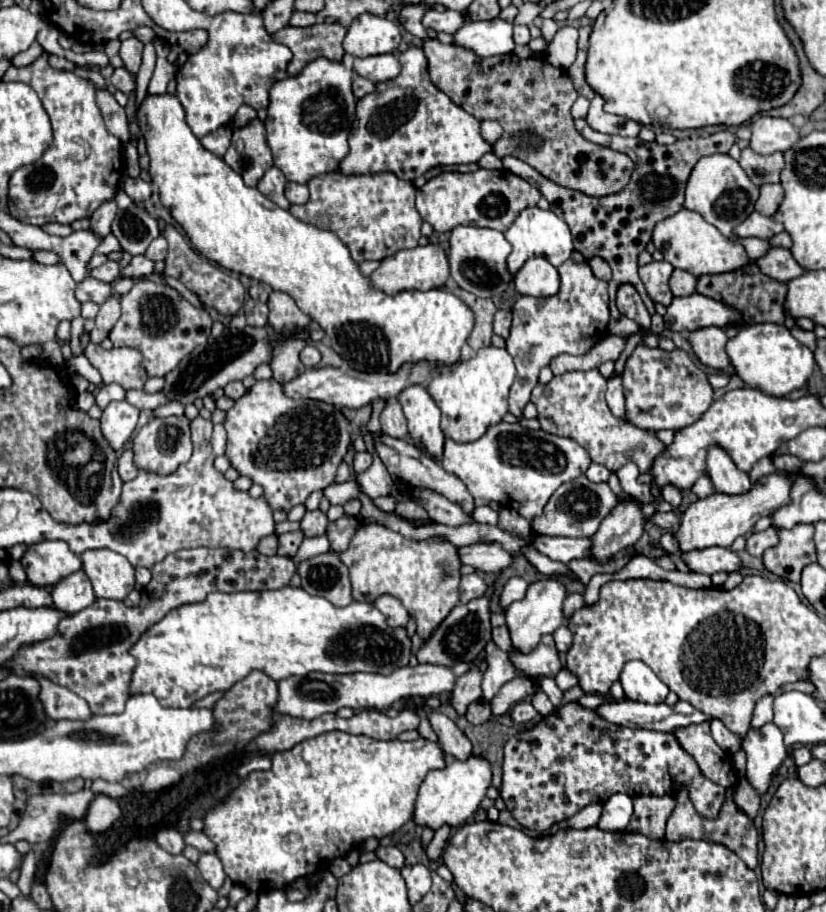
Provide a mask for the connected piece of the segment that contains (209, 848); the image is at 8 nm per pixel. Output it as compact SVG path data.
M190 832L190 834L186 834L186 836L184 836L184 840L186 840L186 844L190 844L190 846L198 848L200 852L208 852L208 854L216 852L214 842L212 842L204 832Z

